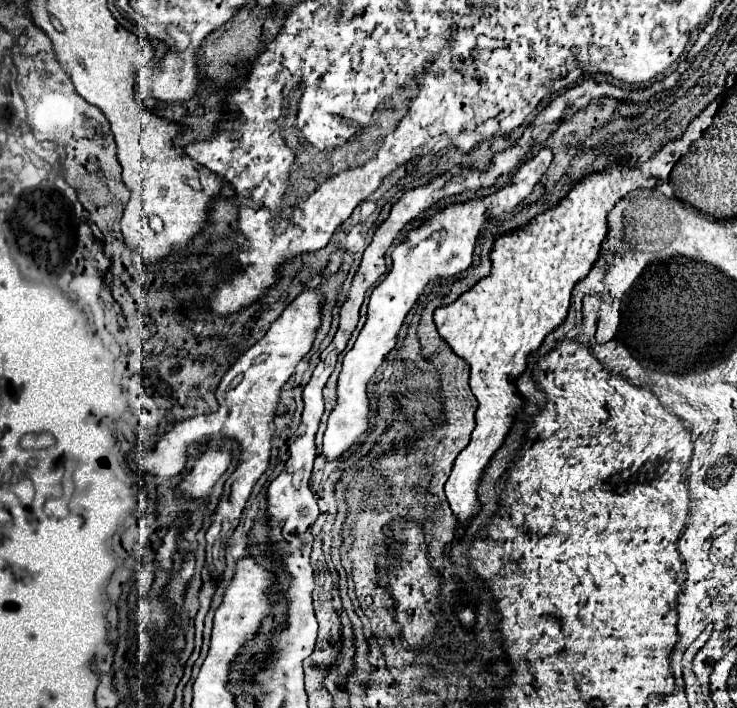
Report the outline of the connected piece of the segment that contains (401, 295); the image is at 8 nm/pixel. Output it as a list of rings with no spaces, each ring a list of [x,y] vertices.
[[[541,148],[533,158],[529,158],[521,168],[515,172],[515,176],[497,192],[467,200],[467,202],[457,202],[445,206],[441,212],[435,212],[423,224],[407,234],[407,238],[395,246],[391,252],[393,264],[391,272],[387,278],[373,290],[371,300],[369,300],[369,310],[367,310],[367,322],[355,342],[355,346],[345,354],[343,358],[343,370],[339,374],[339,384],[337,384],[337,406],[329,414],[325,438],[323,438],[323,452],[329,460],[337,460],[357,444],[359,440],[365,438],[365,432],[369,428],[367,416],[369,416],[369,398],[365,394],[365,386],[369,378],[375,374],[375,366],[385,360],[385,356],[395,348],[397,342],[397,332],[407,316],[407,312],[413,308],[421,292],[431,280],[437,278],[451,278],[463,270],[467,270],[473,262],[473,248],[477,242],[477,234],[483,226],[483,222],[491,216],[503,216],[507,212],[513,212],[519,202],[523,202],[533,186],[541,180],[541,176],[547,172],[549,164],[553,160],[551,148]]]

